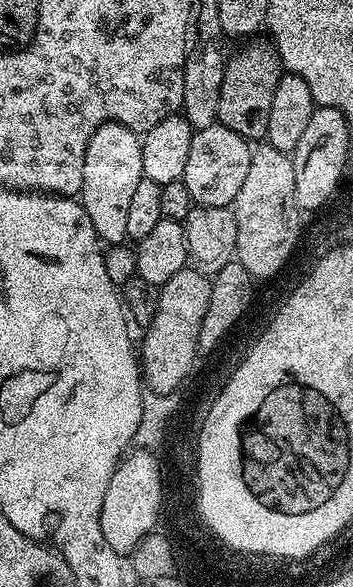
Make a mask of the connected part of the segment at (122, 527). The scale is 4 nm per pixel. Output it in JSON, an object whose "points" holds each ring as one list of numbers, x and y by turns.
{"points":[[134,449,123,458,112,473,112,481,108,483,108,493,104,493,104,505,100,509,100,529,104,533,104,541,112,545,114,552,126,557,137,551,139,543,149,536,159,525,158,514,164,511,164,493,162,497,162,469,158,464,157,454,153,450]]}

